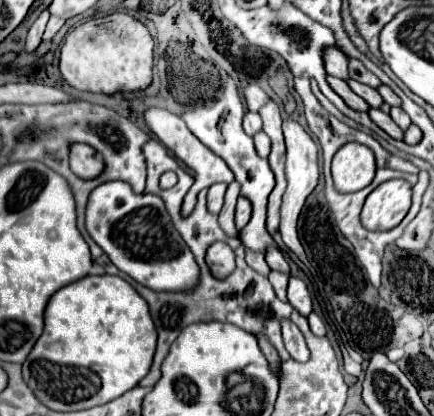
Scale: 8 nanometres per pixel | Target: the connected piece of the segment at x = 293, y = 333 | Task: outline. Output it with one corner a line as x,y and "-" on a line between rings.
283,321
283,341
285,341
285,349
289,351
291,359
295,361
307,361
309,359
309,349
307,343
301,335
301,331
293,325
293,321

